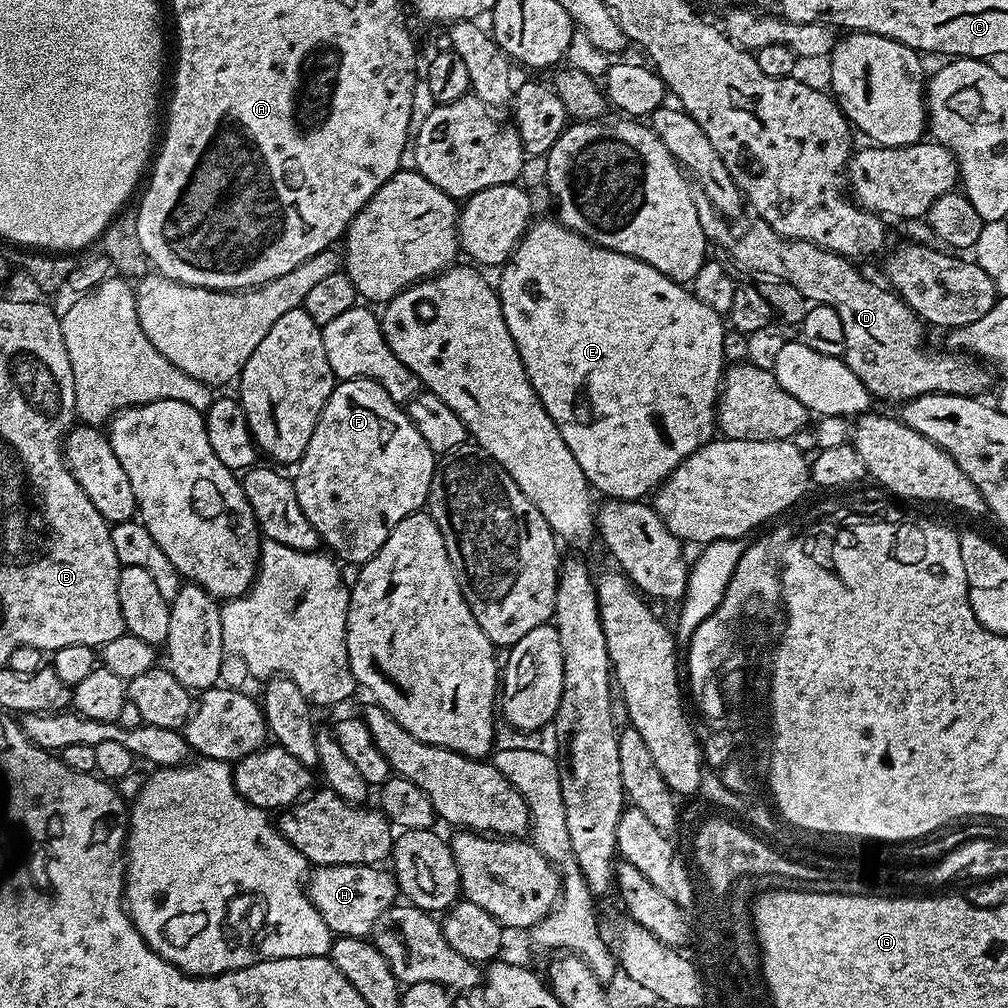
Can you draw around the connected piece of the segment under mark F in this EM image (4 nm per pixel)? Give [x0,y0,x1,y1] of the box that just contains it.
[295,380,437,566]

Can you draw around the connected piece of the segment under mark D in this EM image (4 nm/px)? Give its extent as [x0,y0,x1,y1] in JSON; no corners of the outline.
[692,190,989,402]

